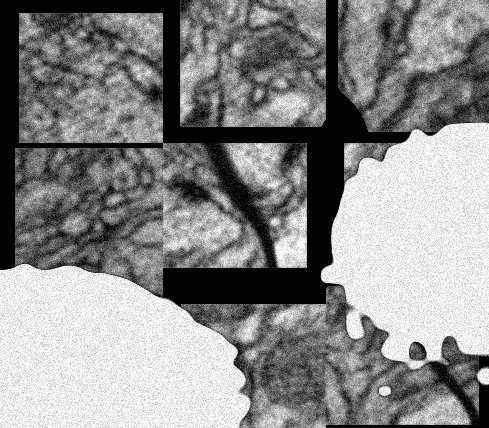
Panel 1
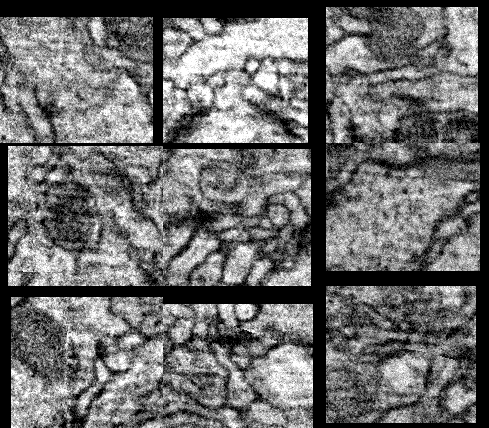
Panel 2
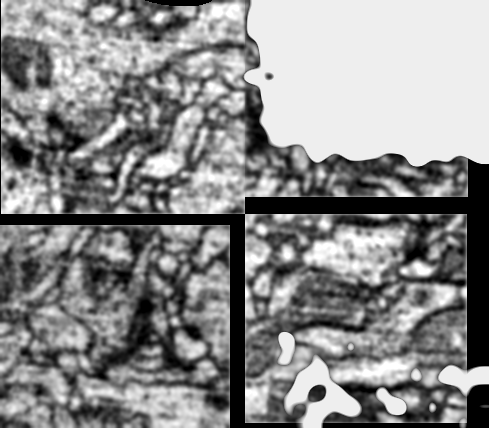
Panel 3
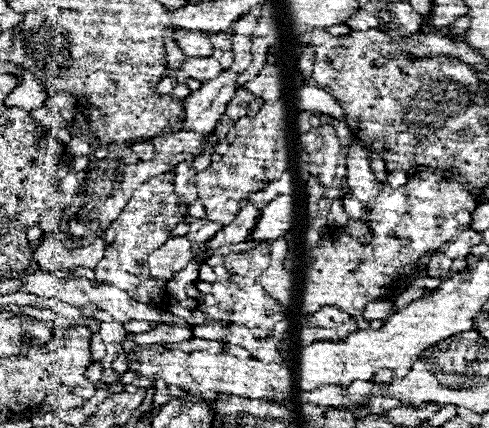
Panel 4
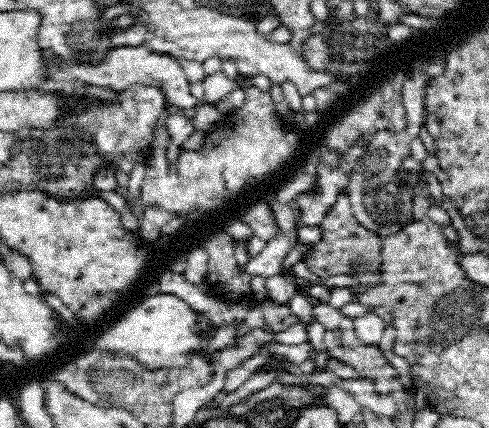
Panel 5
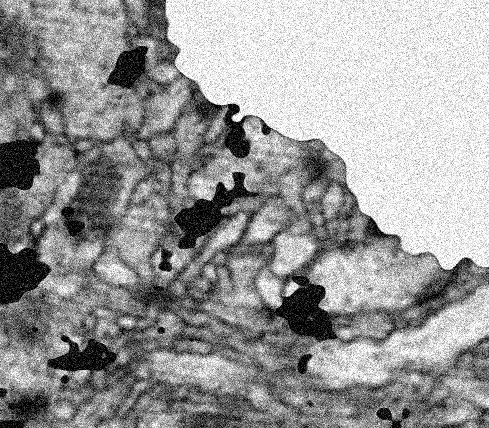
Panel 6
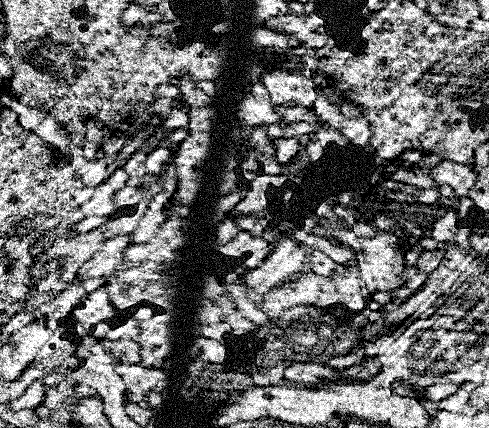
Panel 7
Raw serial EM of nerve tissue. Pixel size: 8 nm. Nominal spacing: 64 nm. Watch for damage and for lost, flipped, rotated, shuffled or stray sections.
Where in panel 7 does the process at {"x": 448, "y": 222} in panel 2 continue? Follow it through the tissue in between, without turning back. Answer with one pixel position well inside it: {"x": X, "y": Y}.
{"x": 430, "y": 259}

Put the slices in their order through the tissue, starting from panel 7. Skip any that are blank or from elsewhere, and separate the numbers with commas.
7, 3, 4, 6, 1, 5, 2

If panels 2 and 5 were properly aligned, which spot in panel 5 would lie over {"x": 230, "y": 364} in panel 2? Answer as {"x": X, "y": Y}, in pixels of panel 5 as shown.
{"x": 231, "y": 322}

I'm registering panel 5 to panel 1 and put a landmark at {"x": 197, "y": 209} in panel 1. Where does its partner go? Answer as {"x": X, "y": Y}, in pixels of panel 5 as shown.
{"x": 137, "y": 141}

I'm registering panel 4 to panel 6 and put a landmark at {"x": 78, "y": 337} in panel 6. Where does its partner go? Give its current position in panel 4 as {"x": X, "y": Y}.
{"x": 84, "y": 343}

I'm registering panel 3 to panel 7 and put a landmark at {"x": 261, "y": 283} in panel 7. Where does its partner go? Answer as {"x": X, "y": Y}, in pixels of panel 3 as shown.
{"x": 265, "y": 282}

